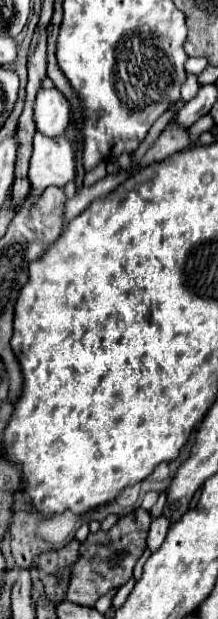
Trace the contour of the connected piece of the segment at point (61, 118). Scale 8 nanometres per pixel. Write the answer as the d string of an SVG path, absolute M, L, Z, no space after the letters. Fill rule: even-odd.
M41 89L35 101L35 125L47 137L59 137L69 127L71 105L59 89Z

